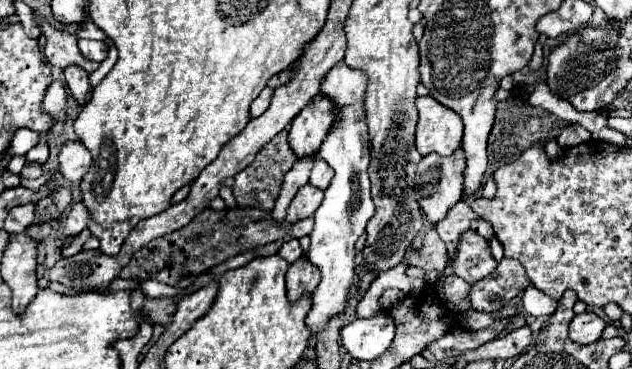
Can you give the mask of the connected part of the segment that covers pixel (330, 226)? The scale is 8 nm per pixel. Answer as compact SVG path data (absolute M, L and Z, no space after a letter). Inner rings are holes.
M343 61L337 63L323 79L321 93L335 101L341 109L337 115L339 125L335 131L327 135L323 141L319 155L335 169L335 177L325 191L325 199L321 207L315 211L315 227L311 231L311 245L307 257L315 267L321 271L321 283L311 295L313 307L307 313L307 325L311 327L309 345L315 345L315 333L327 327L327 321L335 313L345 311L347 303L347 289L353 283L353 269L355 269L355 241L365 231L367 221L373 217L375 207L369 195L369 137L365 125L365 111L363 111L363 93L365 93L367 77L355 69L349 69Z

